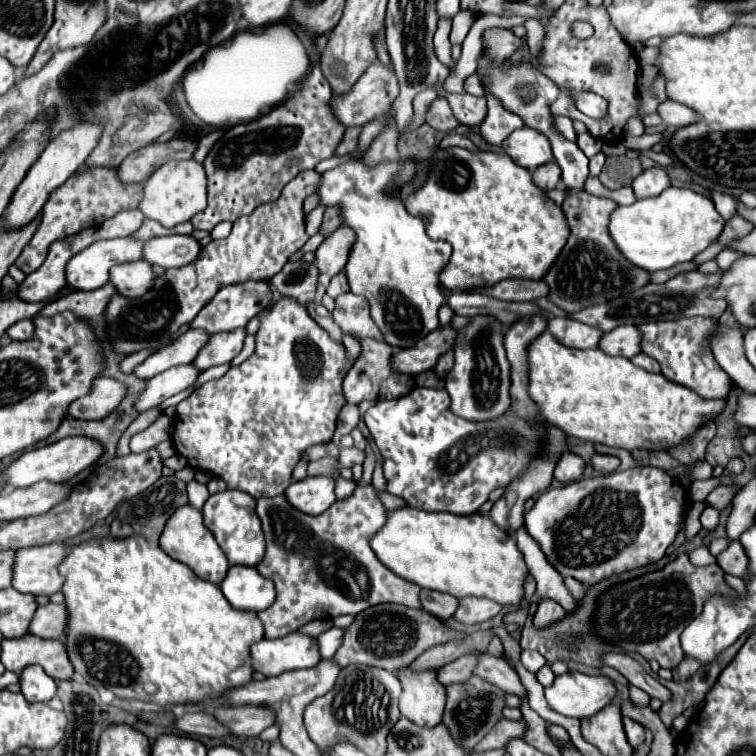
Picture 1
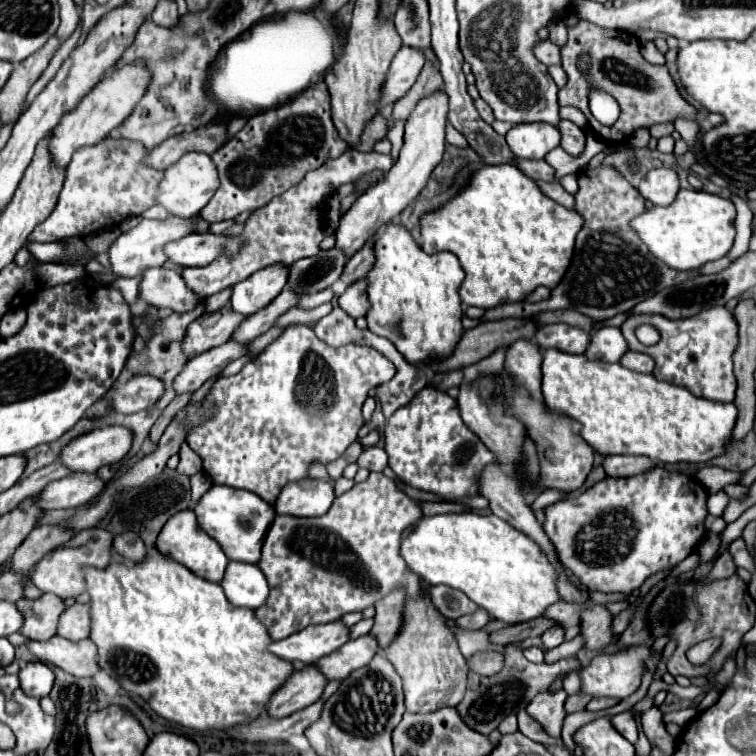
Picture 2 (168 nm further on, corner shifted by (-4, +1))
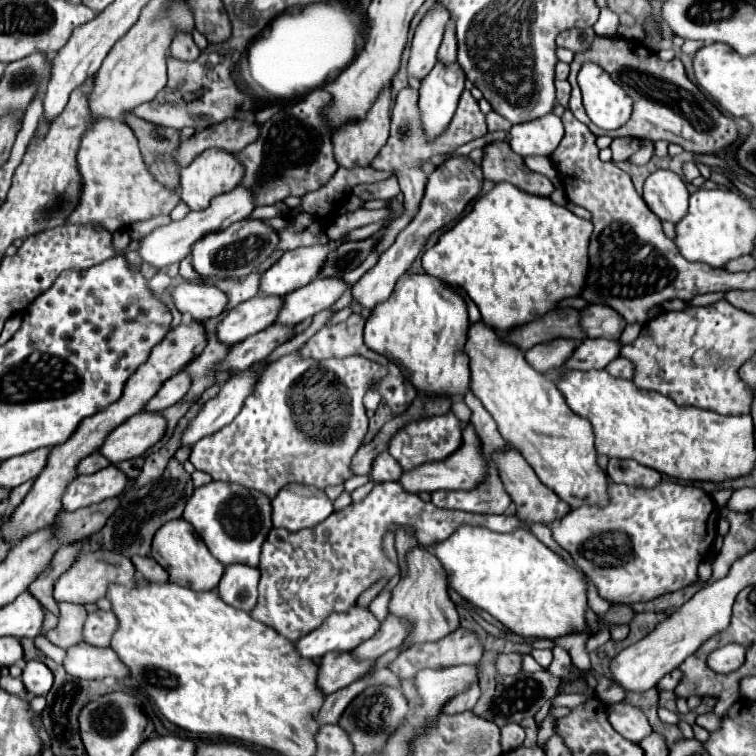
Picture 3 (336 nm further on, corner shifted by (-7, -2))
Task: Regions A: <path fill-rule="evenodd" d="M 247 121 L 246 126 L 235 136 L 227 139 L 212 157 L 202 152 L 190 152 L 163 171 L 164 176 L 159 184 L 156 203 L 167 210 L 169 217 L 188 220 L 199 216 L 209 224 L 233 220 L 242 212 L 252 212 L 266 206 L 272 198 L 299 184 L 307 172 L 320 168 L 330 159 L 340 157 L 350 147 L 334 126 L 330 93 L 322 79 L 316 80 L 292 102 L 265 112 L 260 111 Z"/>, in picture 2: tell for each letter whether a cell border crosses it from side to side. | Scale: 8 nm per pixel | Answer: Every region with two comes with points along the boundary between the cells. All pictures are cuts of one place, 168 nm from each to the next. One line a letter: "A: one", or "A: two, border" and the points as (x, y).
A: two, border (211, 157), (217, 172), (219, 186), (199, 211), (199, 215)

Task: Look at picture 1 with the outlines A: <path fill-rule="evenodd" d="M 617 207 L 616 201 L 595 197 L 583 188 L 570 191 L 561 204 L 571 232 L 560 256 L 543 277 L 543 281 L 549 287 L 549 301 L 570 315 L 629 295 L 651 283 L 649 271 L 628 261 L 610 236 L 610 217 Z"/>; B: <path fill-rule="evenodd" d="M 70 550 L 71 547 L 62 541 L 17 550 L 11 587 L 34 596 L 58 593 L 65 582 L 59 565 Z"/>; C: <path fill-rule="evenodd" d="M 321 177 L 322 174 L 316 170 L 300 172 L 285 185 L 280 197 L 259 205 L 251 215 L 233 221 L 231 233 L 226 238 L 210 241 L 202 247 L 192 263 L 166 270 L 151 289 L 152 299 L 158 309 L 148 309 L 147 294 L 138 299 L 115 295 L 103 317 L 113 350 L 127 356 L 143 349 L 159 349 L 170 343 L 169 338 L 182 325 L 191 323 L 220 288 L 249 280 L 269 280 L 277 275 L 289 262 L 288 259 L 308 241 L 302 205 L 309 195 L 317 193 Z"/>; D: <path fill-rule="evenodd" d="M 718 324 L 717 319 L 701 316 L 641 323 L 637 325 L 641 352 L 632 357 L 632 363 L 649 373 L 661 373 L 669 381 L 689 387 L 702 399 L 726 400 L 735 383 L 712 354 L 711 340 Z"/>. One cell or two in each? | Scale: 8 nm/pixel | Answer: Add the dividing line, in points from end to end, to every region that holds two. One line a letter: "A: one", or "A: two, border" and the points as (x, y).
A: one
B: one
C: one
D: two, border (640, 352), (651, 356), (659, 365), (661, 372)

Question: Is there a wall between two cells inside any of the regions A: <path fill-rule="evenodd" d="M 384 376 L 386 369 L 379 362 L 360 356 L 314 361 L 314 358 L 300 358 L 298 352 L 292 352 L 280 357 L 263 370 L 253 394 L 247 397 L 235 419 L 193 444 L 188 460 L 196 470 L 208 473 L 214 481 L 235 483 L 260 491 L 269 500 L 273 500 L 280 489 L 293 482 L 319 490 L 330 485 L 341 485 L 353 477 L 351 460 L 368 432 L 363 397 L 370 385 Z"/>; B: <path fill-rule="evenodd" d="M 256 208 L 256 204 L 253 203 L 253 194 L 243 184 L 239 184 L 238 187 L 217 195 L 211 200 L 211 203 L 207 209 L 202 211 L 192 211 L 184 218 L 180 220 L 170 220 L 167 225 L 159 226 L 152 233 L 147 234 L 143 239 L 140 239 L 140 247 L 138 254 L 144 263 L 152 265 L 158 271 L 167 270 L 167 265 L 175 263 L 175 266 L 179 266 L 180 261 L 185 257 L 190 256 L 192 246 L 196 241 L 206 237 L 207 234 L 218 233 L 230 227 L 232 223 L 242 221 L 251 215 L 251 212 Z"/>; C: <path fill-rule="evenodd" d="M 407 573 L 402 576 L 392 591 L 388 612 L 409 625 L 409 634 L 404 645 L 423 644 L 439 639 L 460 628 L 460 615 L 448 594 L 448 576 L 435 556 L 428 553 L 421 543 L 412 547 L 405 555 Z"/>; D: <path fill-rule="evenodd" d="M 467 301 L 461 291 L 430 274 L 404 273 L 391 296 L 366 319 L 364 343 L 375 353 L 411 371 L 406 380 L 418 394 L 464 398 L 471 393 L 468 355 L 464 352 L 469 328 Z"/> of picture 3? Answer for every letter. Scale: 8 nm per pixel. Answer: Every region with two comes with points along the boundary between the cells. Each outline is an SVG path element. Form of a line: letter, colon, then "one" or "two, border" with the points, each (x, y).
A: one
B: one
C: one
D: one

